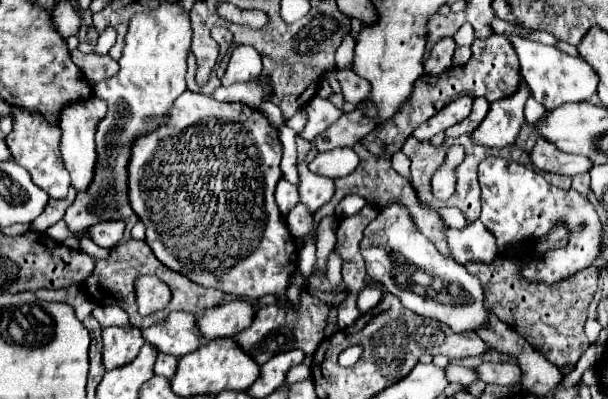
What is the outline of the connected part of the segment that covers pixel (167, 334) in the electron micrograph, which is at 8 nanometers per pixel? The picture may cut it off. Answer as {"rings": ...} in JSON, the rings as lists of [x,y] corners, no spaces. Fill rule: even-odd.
{"rings":[[[170,312],[162,324],[144,328],[142,336],[158,352],[182,358],[202,346],[200,332],[196,332],[196,320],[198,318],[188,312]]]}

